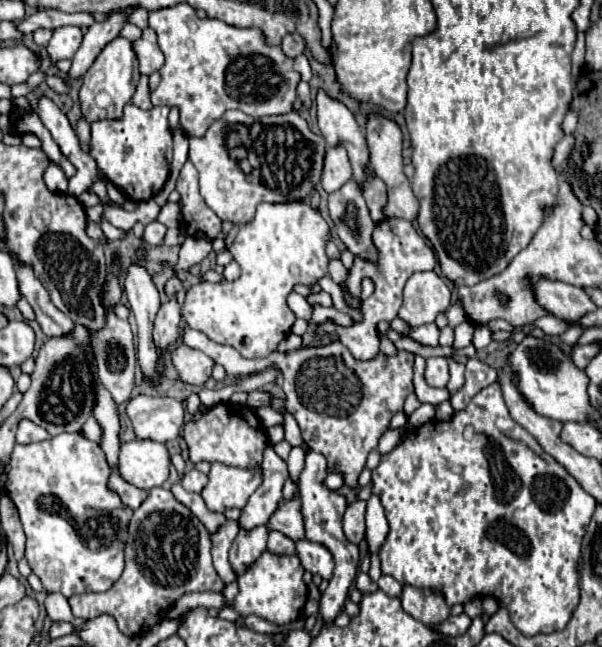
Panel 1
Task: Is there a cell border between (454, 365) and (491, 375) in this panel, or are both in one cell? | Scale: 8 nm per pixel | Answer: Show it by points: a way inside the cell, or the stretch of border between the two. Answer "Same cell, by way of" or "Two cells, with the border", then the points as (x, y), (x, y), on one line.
Two cells, with the border (450, 397), (453, 397), (456, 394), (456, 391), (459, 391), (464, 386), (466, 370), (465, 360)

